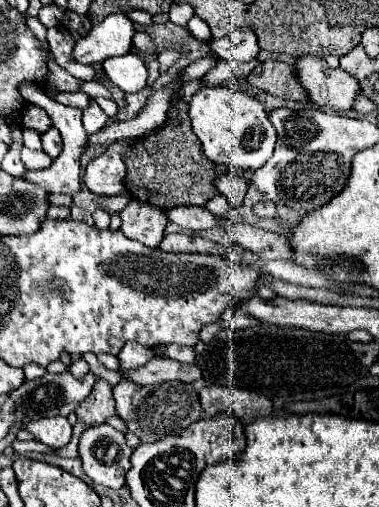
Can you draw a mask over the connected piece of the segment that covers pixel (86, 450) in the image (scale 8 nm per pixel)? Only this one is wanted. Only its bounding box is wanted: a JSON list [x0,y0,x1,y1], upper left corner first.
[79,423,131,489]

